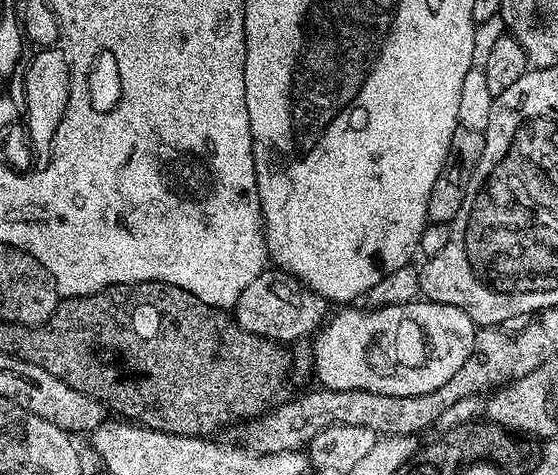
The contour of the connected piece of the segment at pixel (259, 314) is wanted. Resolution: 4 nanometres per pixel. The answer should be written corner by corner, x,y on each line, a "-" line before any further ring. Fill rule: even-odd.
267,270
248,282
238,303
233,305
232,315
241,328
248,330
248,334
287,342
286,340
300,340
309,332
309,336
317,333
327,319
326,308
327,300
294,276
281,270

